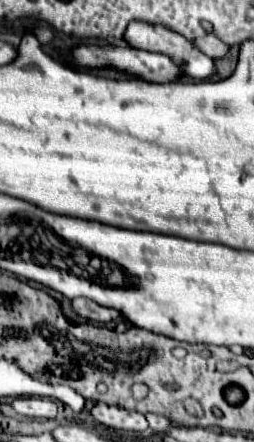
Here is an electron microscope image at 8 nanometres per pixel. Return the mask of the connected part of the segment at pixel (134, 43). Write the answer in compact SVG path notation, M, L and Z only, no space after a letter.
M133 21L129 25L129 37L125 33L125 41L129 41L131 47L167 55L171 61L175 61L175 65L179 65L185 75L193 79L205 80L215 73L213 61L207 55L195 49L183 35L165 27L151 27Z

